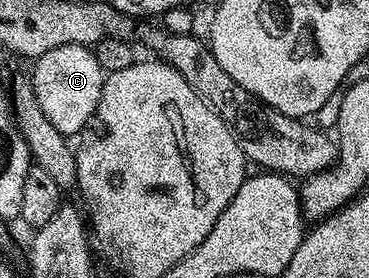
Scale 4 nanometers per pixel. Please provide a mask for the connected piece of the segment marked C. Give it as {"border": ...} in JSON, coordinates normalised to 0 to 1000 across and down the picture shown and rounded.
{"border":[[[206,155],[165,162],[154,176],[133,176],[133,191],[92,216],[87,241],[95,245],[79,266],[79,295],[100,349],[100,378],[111,378],[122,421],[133,421],[144,464],[154,464],[168,486],[211,489],[255,432],[257,396],[274,363],[285,263],[255,180]]]}

